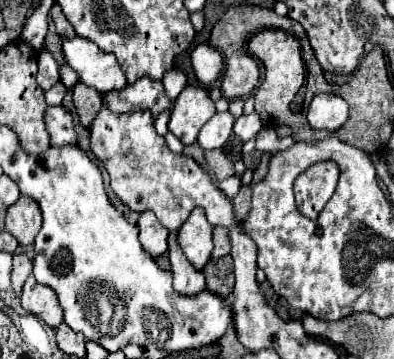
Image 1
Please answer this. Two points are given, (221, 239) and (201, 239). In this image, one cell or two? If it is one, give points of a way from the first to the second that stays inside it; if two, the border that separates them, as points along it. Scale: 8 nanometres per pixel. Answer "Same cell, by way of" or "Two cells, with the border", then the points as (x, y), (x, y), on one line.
Two cells, with the border (211, 259), (211, 255), (214, 249), (214, 226)

